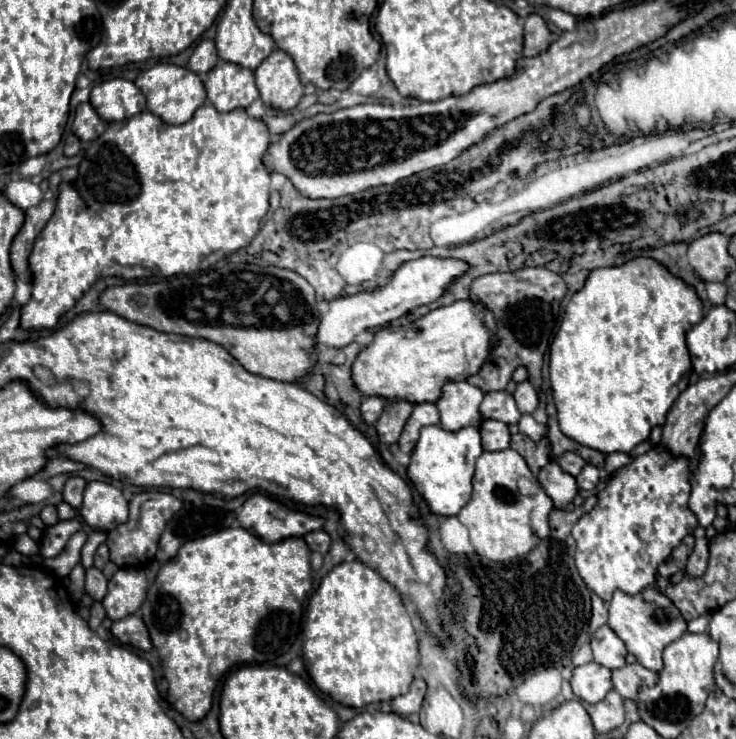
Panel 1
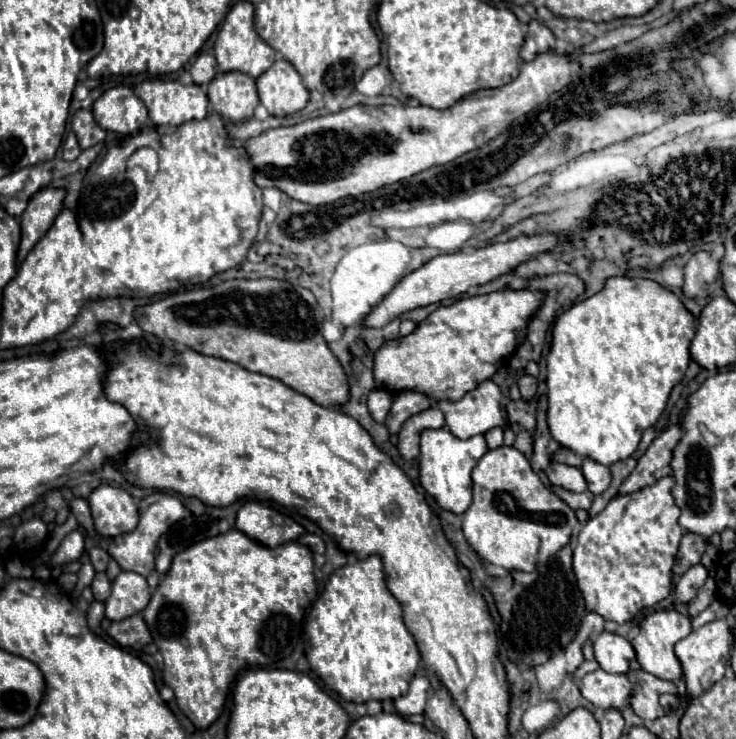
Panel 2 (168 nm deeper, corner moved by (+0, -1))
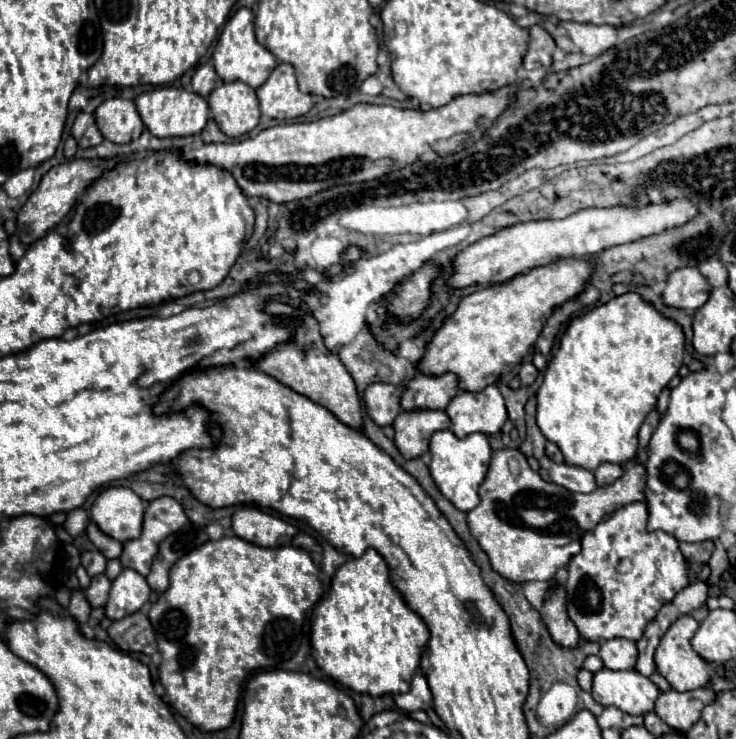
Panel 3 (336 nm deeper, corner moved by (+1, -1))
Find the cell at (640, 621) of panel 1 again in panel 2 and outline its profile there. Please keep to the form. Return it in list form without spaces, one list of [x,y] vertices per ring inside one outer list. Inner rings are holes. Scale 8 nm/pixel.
[[[661,609],[661,611],[653,611],[649,615],[645,615],[641,621],[639,621],[639,635],[631,641],[635,651],[637,651],[637,661],[641,663],[641,667],[659,677],[659,679],[667,679],[667,681],[673,681],[673,683],[679,683],[681,677],[683,677],[683,667],[681,667],[681,661],[677,659],[673,647],[677,641],[685,639],[687,635],[691,633],[691,617],[689,615],[683,615],[675,609]]]

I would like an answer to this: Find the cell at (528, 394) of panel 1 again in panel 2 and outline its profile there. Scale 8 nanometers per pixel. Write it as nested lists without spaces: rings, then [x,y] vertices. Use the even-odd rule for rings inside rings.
[[[521,375],[519,381],[517,381],[517,385],[519,385],[521,397],[523,397],[525,401],[529,401],[529,399],[535,395],[535,391],[537,391],[537,379],[531,377],[531,375]]]

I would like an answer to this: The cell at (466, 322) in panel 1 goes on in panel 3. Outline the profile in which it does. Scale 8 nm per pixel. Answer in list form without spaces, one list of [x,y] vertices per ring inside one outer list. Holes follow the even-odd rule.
[[[586,259],[558,261],[464,297],[456,311],[444,319],[442,327],[428,341],[424,357],[418,361],[416,369],[436,377],[454,373],[462,391],[482,391],[486,385],[496,383],[508,365],[522,361],[536,343],[552,307],[572,299],[572,295],[576,295],[576,291],[590,279],[590,273],[592,265]]]

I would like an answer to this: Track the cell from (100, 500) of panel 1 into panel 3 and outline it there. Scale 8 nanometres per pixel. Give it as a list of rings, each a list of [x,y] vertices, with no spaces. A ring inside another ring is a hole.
[[[108,487],[96,497],[90,515],[102,533],[124,543],[140,535],[144,507],[146,503],[134,491]]]

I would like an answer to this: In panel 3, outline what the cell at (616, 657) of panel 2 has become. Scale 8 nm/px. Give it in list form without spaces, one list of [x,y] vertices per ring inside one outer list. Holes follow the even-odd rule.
[[[608,639],[600,645],[598,657],[604,661],[604,667],[620,671],[620,669],[634,669],[638,651],[636,645],[628,639]]]

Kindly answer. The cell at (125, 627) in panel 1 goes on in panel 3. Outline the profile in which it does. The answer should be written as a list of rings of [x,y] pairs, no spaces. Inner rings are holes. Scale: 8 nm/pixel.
[[[132,613],[120,621],[114,621],[108,629],[110,639],[122,649],[130,653],[156,653],[156,637],[154,629],[144,613]]]

